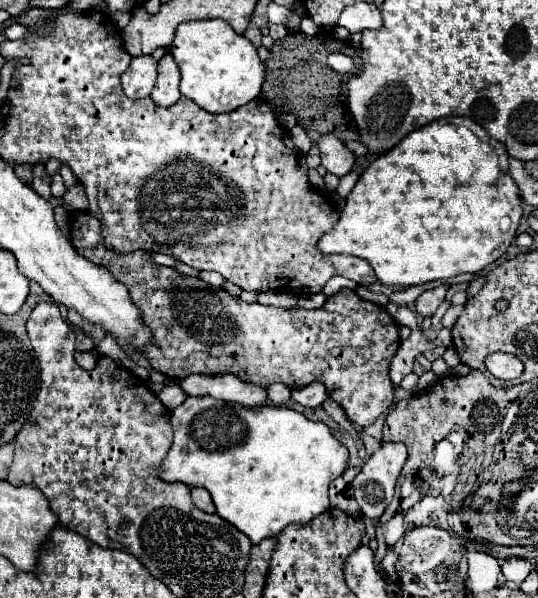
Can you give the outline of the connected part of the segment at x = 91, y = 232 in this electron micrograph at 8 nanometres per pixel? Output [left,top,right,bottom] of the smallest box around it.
[70,212,400,428]

